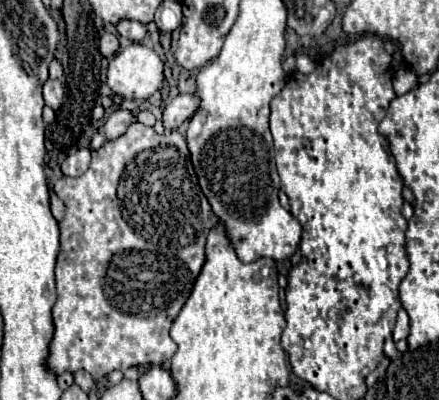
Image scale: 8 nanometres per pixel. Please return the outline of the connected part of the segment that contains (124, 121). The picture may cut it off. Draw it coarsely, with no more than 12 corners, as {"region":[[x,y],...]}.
{"region":[[114,111],[106,123],[106,139],[124,135],[134,121],[132,111]]}

